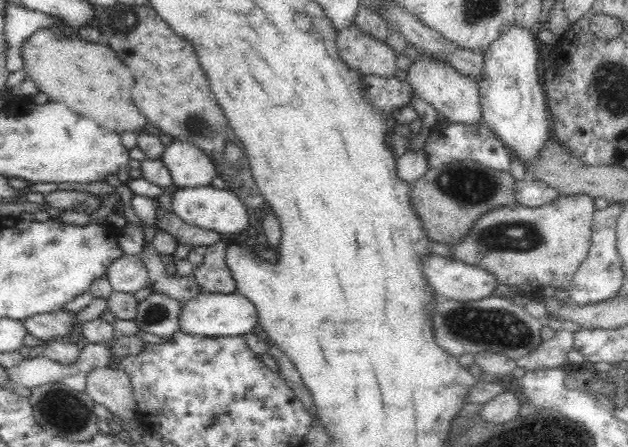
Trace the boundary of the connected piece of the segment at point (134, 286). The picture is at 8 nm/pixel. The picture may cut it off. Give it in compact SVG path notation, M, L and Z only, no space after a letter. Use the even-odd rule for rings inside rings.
M123 255L115 259L105 275L113 291L134 294L148 285L148 271L138 255Z

